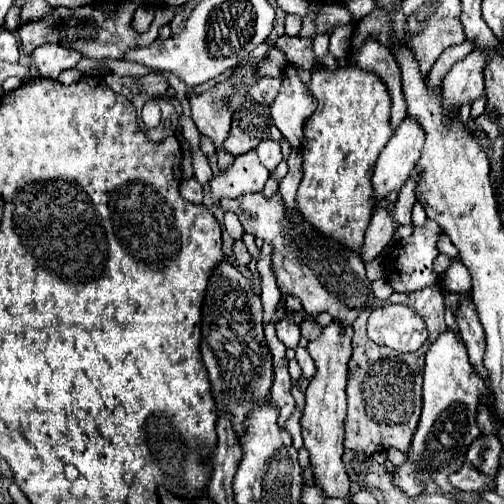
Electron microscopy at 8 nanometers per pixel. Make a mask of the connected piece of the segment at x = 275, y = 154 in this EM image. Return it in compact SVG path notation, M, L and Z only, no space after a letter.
M263 140L259 146L257 146L257 156L261 160L261 164L271 172L279 166L281 162L281 146L279 142L273 142L273 140Z

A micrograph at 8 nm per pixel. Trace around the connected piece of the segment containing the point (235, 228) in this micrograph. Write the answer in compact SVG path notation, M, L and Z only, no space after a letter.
M225 213L223 218L223 224L226 231L234 240L238 240L244 236L244 229L239 221L238 216L235 213Z

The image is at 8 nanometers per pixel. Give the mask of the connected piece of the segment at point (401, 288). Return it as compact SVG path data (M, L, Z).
M427 220L423 226L415 226L413 234L401 242L397 242L387 256L387 280L395 292L415 292L425 286L437 284L437 276L433 274L433 260L437 258L437 240L441 236L439 224Z

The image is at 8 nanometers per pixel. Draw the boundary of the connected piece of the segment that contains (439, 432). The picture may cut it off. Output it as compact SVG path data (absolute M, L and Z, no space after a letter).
M451 328L443 330L443 334L439 334L437 340L429 346L425 358L423 412L415 438L411 442L411 452L407 454L409 462L415 464L415 470L409 464L397 468L397 474L393 474L393 482L399 490L415 498L423 492L425 484L433 480L439 484L441 492L451 492L453 498L459 502L457 490L449 484L449 474L453 474L463 464L467 446L481 434L475 424L475 416L485 392L487 384L475 372L475 368L471 368L461 336L457 336Z

